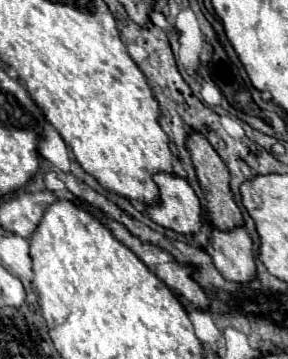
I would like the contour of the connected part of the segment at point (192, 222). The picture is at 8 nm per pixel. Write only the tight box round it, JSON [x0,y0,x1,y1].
[146,173,202,235]

